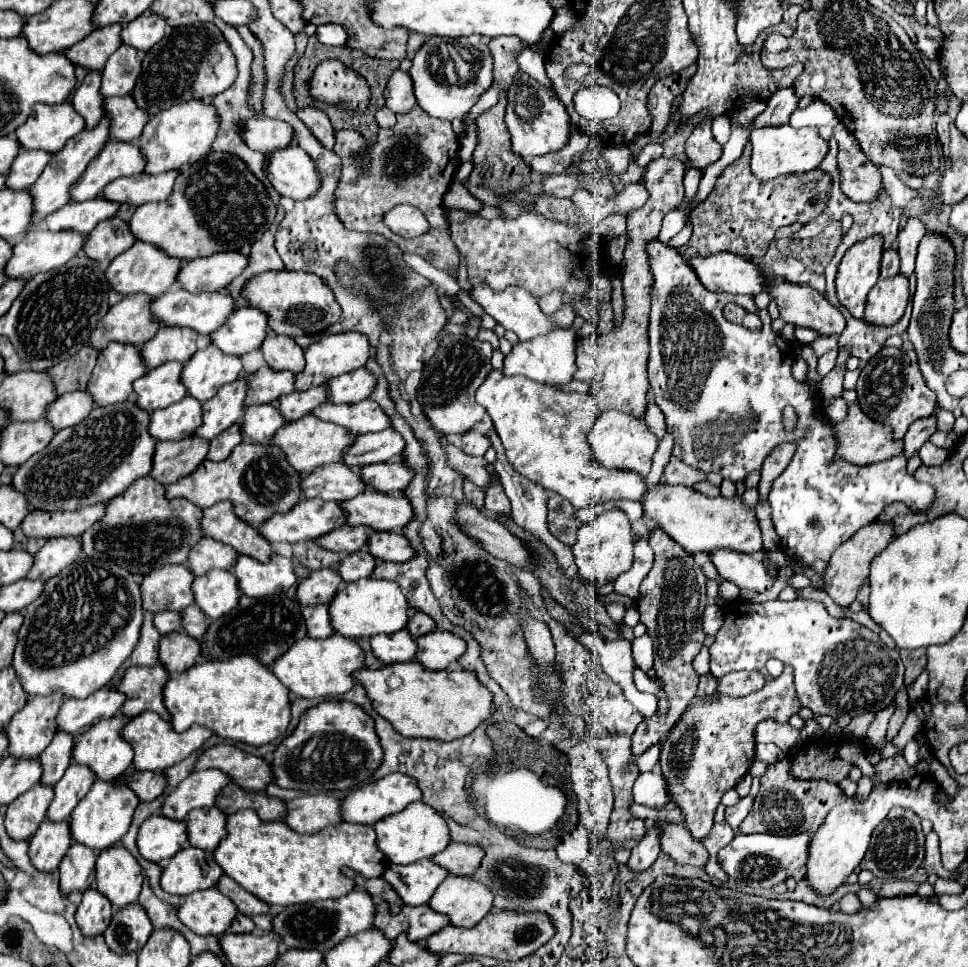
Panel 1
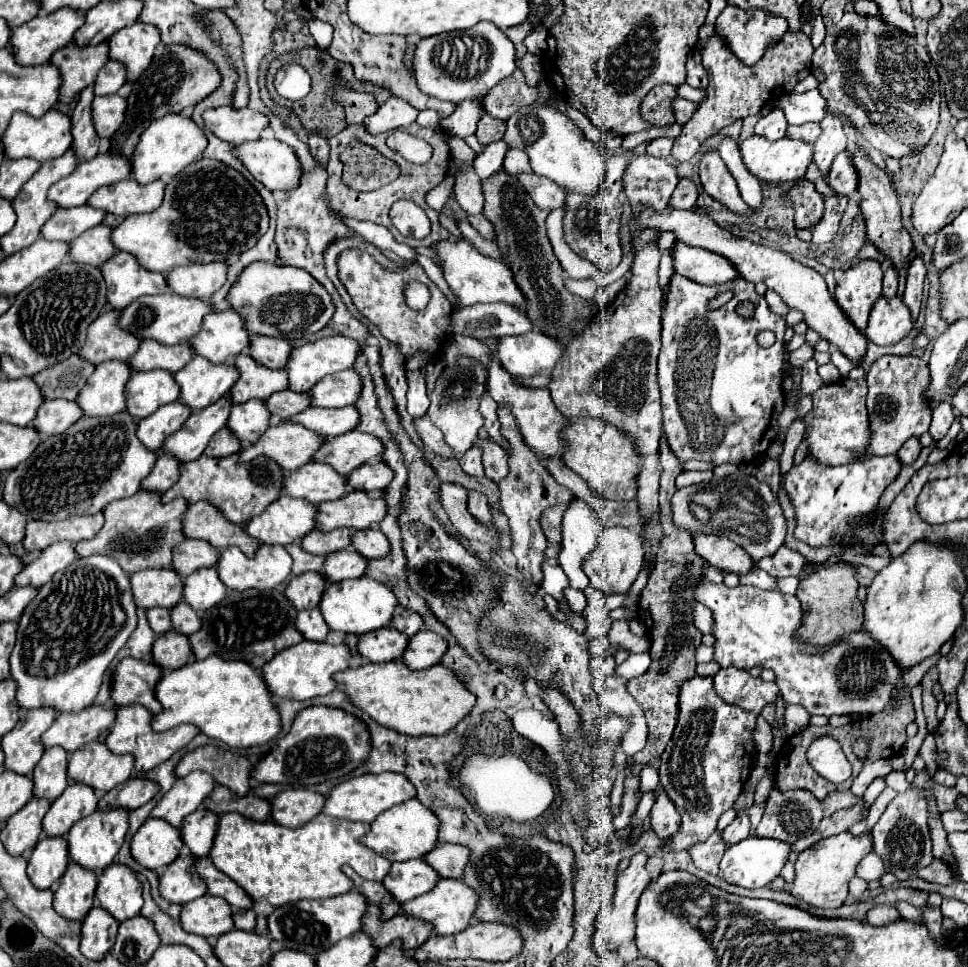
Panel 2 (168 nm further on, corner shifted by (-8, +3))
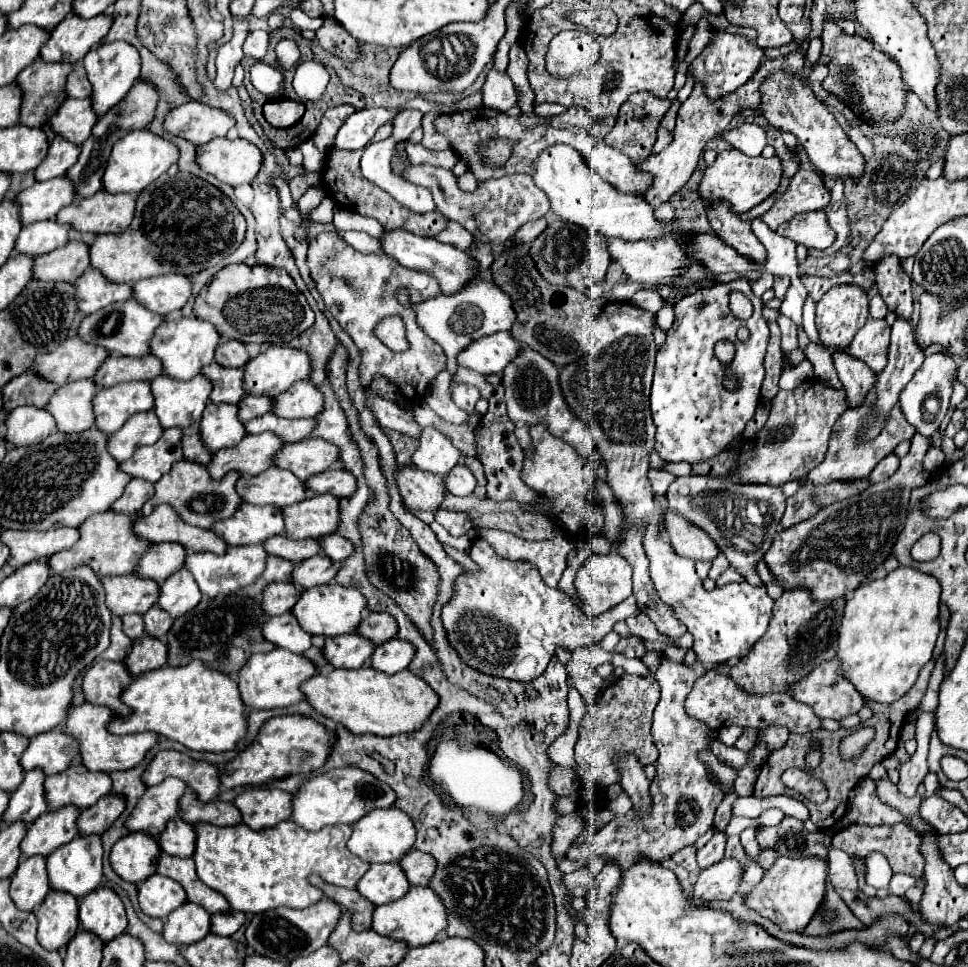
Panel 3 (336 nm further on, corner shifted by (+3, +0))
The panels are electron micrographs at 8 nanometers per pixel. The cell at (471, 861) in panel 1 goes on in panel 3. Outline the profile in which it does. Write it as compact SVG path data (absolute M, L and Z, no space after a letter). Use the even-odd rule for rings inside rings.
M411 850L399 860L399 866L405 870L413 886L429 886L433 878L433 870L437 868L437 862L433 862L431 854L425 854L421 850Z

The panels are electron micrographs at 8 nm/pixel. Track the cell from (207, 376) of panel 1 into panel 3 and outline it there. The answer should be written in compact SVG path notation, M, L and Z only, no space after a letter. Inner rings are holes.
M161 374L151 380L151 390L155 396L155 414L161 426L189 428L201 420L213 386L209 384L209 378L203 378L203 374L185 382Z

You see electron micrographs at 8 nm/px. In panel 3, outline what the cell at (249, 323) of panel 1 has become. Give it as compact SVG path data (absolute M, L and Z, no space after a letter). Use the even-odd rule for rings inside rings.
M181 318L165 322L151 340L151 354L155 354L163 362L163 372L179 378L191 380L201 374L201 368L215 360L215 350L219 344L219 334L211 322L199 318Z

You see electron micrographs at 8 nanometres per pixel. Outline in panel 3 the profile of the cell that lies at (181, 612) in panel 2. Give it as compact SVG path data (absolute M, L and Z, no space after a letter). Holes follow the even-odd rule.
M153 606L153 610L149 610L147 614L143 614L145 620L145 628L149 636L155 636L159 640L165 640L165 634L171 630L173 626L173 618L169 614L165 614L159 606Z

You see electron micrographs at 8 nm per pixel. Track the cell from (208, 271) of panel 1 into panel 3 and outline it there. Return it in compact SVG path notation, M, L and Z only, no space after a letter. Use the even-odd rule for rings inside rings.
M183 274L145 278L133 284L133 298L139 300L145 308L167 316L173 310L181 310L191 298L191 280Z

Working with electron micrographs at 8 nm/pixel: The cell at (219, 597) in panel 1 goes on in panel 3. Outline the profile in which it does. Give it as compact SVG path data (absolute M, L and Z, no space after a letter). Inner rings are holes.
M181 568L161 584L161 596L157 604L163 610L167 610L173 618L179 618L181 614L187 614L193 606L197 606L201 598L203 594L201 590L197 590L197 582L193 582L193 574Z

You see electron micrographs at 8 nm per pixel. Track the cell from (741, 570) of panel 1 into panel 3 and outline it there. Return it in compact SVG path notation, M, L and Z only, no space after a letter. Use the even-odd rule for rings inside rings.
M667 512L663 528L669 534L669 542L673 550L681 556L691 560L703 560L703 562L715 562L715 558L719 556L719 548L707 536L707 532L687 522L681 514Z

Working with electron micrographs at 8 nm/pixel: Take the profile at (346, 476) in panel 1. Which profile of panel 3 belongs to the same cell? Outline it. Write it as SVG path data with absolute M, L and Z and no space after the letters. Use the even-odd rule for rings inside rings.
M269 468L257 476L243 476L237 482L237 492L251 504L273 504L279 508L301 502L309 496L303 480L285 468Z

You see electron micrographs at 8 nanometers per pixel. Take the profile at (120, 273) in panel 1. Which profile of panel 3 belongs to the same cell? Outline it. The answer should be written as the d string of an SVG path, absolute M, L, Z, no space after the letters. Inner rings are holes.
M91 266L85 270L85 274L77 280L77 302L79 310L85 314L93 314L113 302L123 302L133 296L131 284L117 284L117 282L105 282L97 270Z

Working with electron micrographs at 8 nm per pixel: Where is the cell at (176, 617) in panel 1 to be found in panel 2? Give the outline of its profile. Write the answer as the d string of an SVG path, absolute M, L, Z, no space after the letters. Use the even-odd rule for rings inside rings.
M160 607L148 609L148 611L146 611L146 619L148 619L150 629L152 629L156 635L162 635L162 633L166 633L166 631L172 627L172 621L168 619L168 609L160 609Z

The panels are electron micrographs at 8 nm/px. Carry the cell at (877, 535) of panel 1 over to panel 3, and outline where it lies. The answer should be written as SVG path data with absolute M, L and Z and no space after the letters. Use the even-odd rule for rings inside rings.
M791 588L775 600L769 630L757 642L747 658L731 668L731 678L747 692L771 694L785 692L789 682L801 680L805 674L837 654L837 634L841 626L845 598L817 602L809 590Z

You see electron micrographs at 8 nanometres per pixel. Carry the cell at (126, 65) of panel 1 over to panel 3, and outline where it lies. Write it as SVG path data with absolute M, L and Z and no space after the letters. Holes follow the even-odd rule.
M81 62L75 66L75 70L69 74L67 78L67 94L69 98L89 98L91 96L91 86L85 74L85 68L81 66Z

